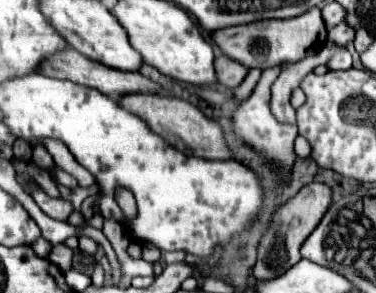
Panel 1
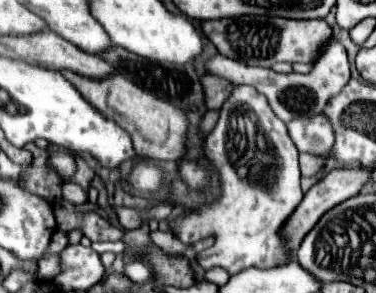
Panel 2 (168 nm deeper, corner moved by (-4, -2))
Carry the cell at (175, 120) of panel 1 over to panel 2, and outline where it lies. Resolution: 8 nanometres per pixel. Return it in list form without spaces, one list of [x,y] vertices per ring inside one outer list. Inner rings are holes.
[[[63,74],[63,76],[69,78],[69,82],[75,82],[77,90],[81,90],[81,94],[85,94],[85,98],[89,98],[89,102],[97,106],[97,110],[101,110],[103,114],[107,114],[107,118],[117,120],[119,126],[129,130],[139,156],[153,160],[171,160],[171,162],[177,162],[185,156],[189,120],[179,106],[161,100],[149,94],[147,90],[141,90],[137,84],[129,82],[121,74],[105,78],[105,82],[89,82],[89,78],[77,78],[77,74]]]

